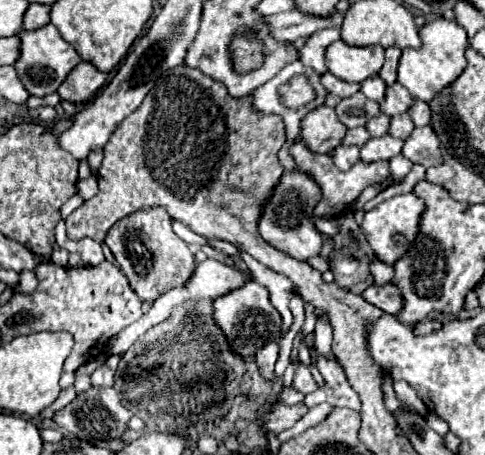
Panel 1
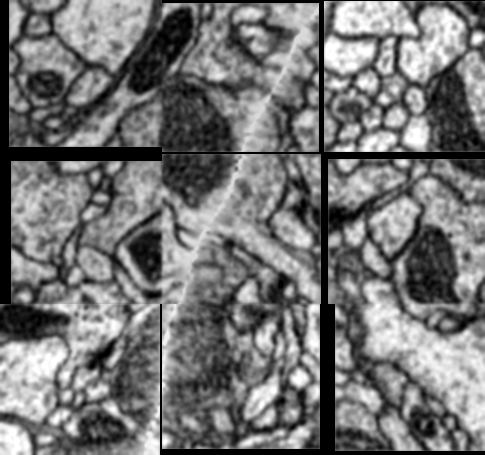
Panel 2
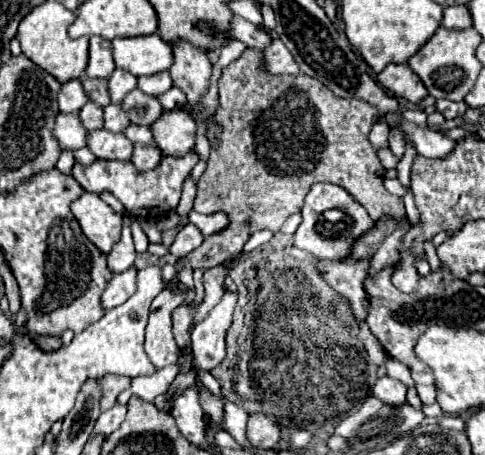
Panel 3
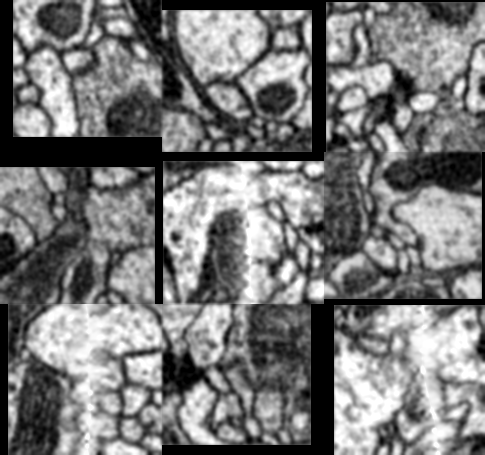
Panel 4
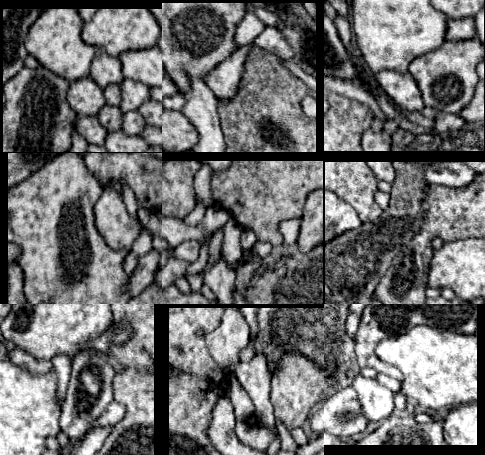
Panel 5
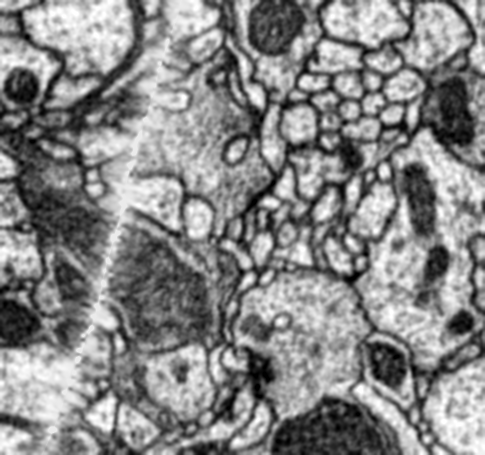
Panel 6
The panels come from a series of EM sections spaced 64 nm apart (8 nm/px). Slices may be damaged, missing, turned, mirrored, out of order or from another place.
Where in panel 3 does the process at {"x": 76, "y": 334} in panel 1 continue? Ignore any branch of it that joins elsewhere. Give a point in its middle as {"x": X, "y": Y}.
{"x": 396, "y": 318}

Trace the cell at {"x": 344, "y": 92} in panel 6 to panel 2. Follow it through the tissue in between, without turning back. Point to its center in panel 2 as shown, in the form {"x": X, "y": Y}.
{"x": 367, "y": 81}

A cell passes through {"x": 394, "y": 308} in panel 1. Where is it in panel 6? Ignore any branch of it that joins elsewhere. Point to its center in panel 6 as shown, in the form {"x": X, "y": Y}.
{"x": 342, "y": 263}

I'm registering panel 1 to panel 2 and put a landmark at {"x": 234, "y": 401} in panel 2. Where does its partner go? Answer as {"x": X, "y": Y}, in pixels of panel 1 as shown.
{"x": 231, "y": 409}

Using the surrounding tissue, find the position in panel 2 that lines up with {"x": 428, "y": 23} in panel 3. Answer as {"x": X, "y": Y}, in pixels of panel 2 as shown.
{"x": 63, "y": 29}

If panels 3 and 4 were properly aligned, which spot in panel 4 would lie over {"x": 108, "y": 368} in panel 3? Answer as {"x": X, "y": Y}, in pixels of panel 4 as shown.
{"x": 442, "y": 375}

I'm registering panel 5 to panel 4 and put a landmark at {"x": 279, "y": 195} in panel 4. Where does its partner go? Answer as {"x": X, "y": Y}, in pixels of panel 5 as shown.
{"x": 124, "y": 179}

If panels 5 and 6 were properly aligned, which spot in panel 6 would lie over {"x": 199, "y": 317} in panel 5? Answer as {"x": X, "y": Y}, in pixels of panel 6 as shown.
{"x": 284, "y": 306}

